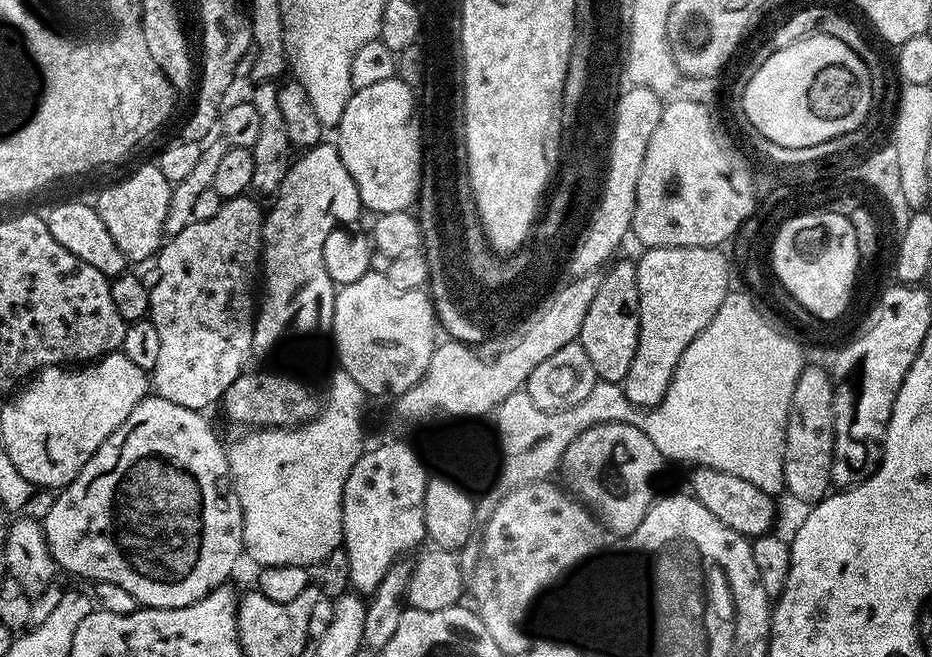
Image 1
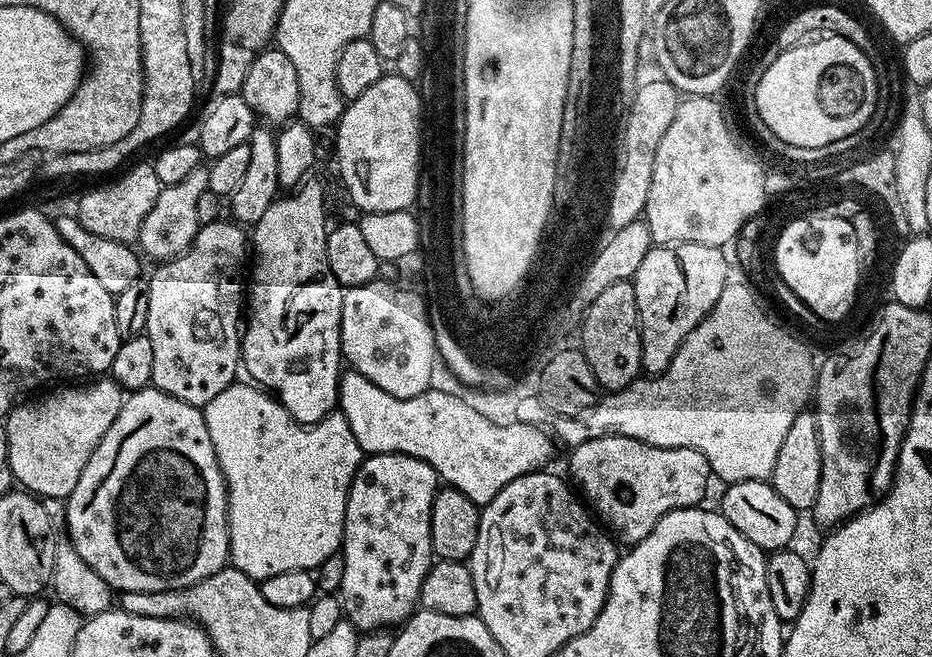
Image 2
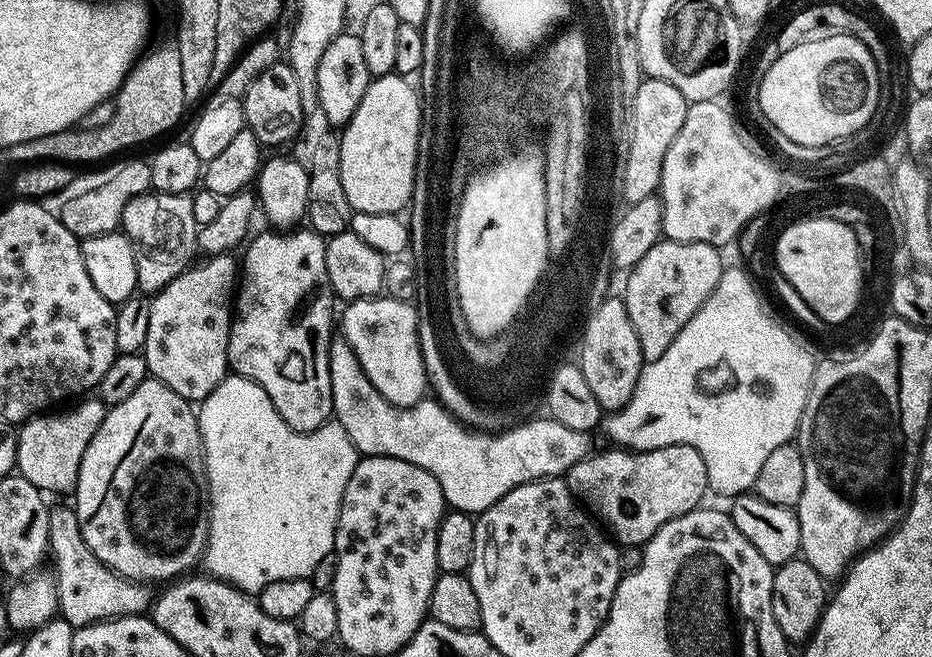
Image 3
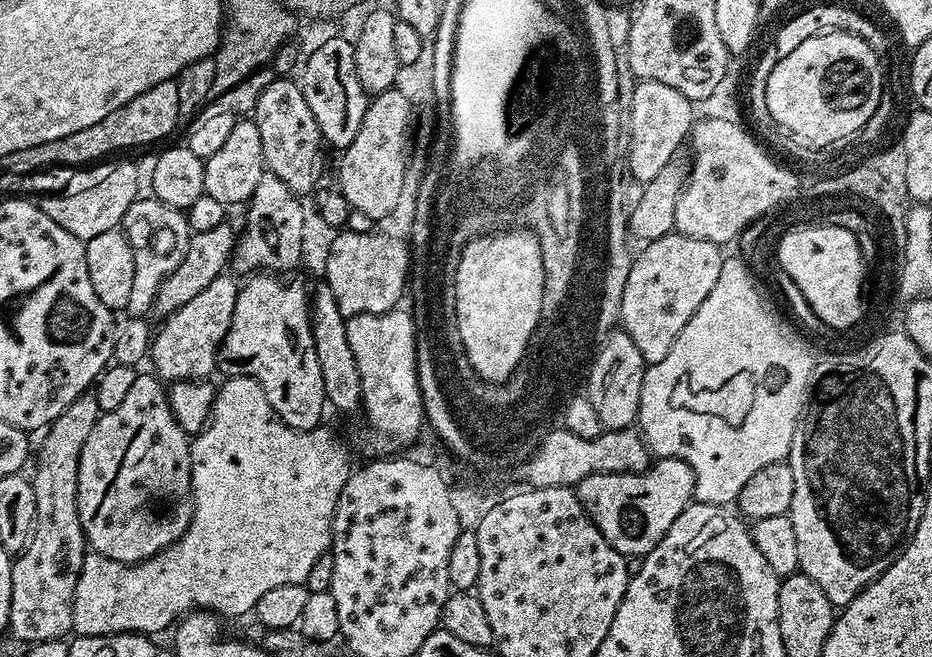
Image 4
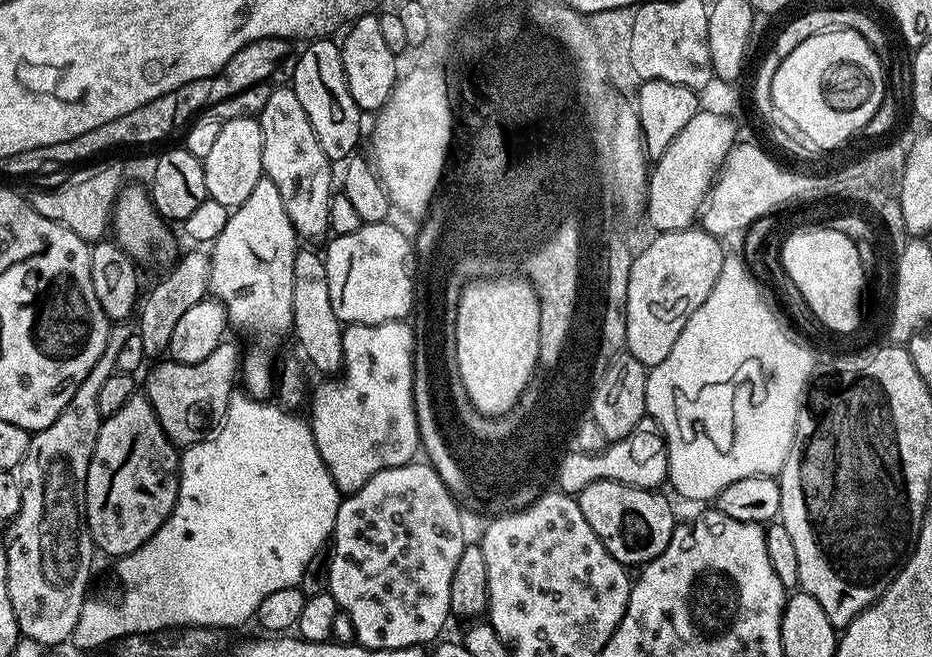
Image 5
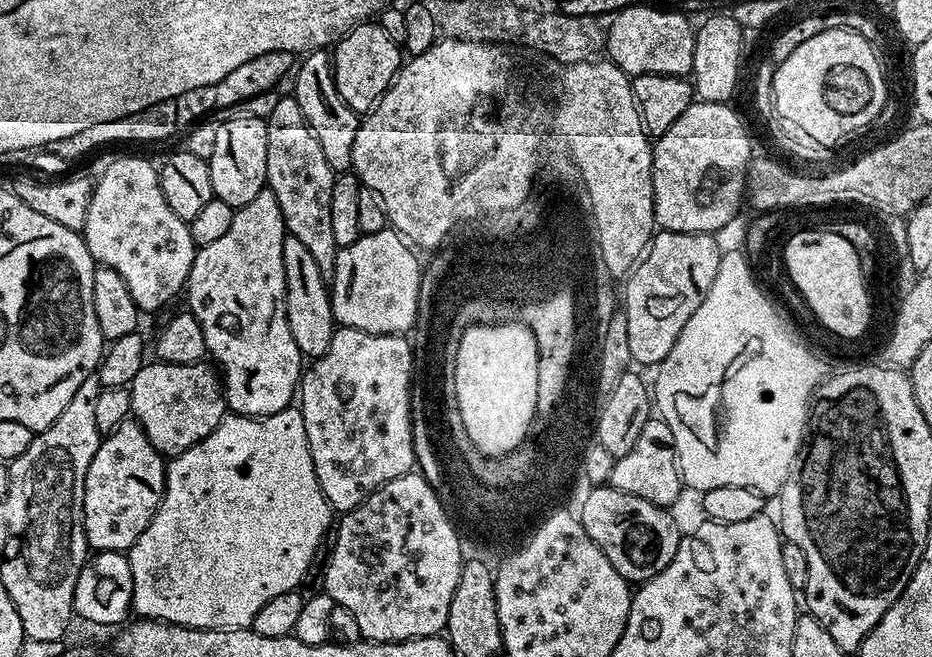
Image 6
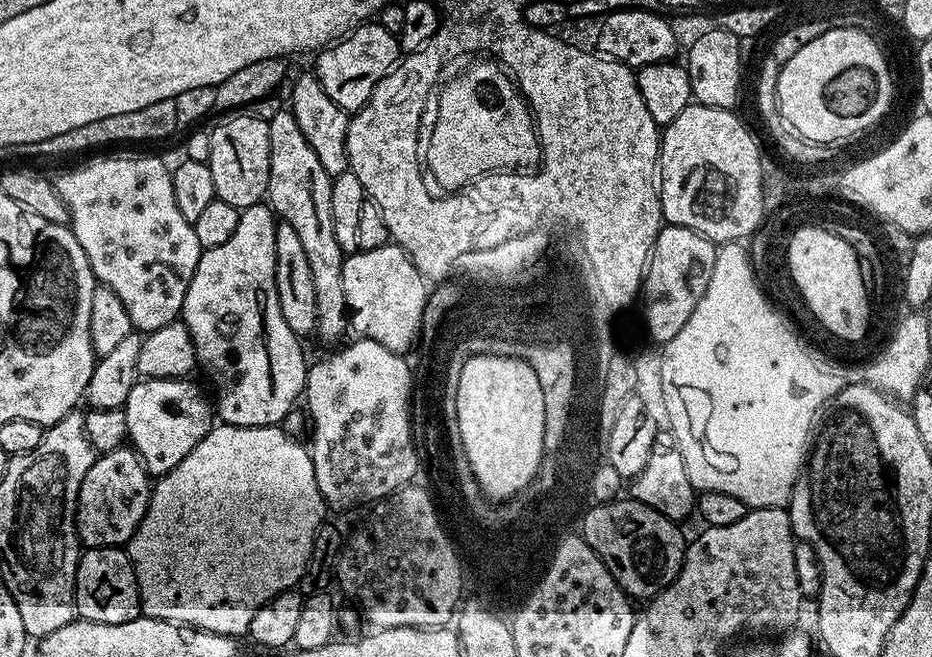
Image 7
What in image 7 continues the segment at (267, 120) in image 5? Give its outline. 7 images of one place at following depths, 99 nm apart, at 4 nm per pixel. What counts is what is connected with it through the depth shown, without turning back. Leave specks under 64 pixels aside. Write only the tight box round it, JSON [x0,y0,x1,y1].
[267,110,349,340]

